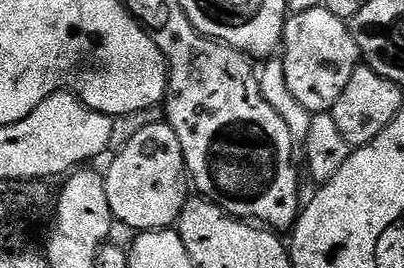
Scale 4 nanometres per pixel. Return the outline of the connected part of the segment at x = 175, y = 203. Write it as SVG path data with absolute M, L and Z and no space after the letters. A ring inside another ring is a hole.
M159 121L142 127L122 147L122 152L110 163L110 168L105 168L106 192L108 205L112 209L115 220L126 227L131 227L131 232L164 231L177 224L180 213L184 209L188 198L188 172L184 153L180 149L180 137L170 128L169 123Z

